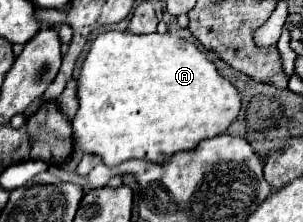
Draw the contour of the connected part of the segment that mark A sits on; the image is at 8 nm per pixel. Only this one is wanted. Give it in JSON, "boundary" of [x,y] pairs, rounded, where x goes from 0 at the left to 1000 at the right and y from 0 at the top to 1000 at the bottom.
{"boundary":[[[347,140],[320,158],[254,347],[261,491],[241,527],[241,653],[274,689],[327,698],[353,752],[426,716],[545,725],[584,680],[637,671],[657,635],[736,599],[789,509],[789,419],[736,356],[710,293],[617,176],[571,149],[446,158],[432,140]]]}

